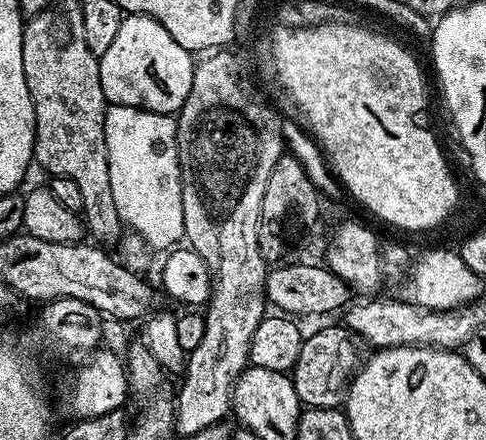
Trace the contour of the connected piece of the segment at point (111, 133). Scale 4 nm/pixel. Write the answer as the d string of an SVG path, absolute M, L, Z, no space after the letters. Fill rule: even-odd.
M110 105L106 110L106 158L112 179L112 199L116 199L116 211L123 226L142 236L151 250L169 251L175 248L184 237L177 116L150 113L146 109L133 109L127 105Z

